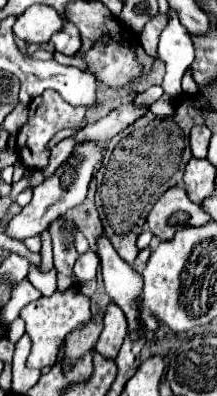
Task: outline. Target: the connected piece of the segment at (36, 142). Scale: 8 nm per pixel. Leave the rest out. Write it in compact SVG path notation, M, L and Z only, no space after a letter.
M47 90L41 96L37 96L35 100L31 100L29 104L29 120L27 124L23 124L23 128L17 134L17 156L21 160L21 164L29 170L43 170L49 162L49 148L47 142L61 130L65 128L77 128L83 122L86 109L83 106L75 108L71 104L67 104L57 92Z

